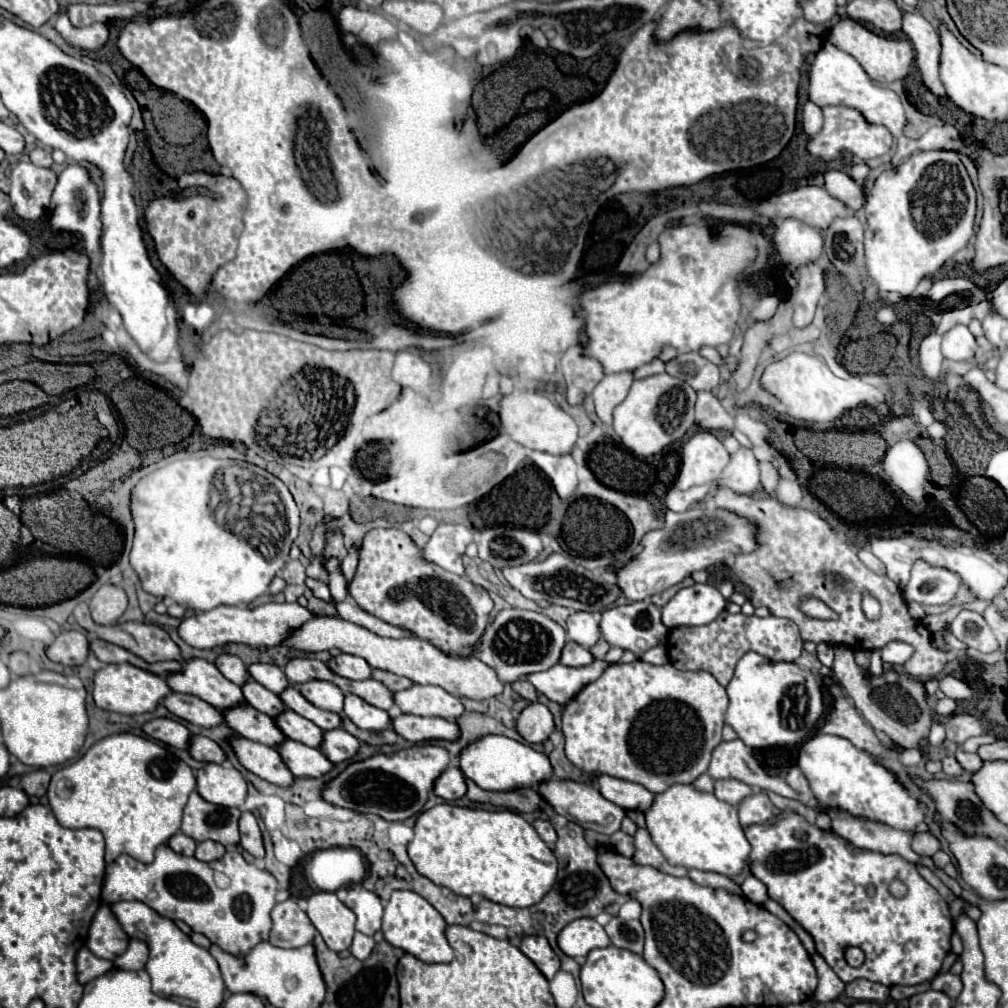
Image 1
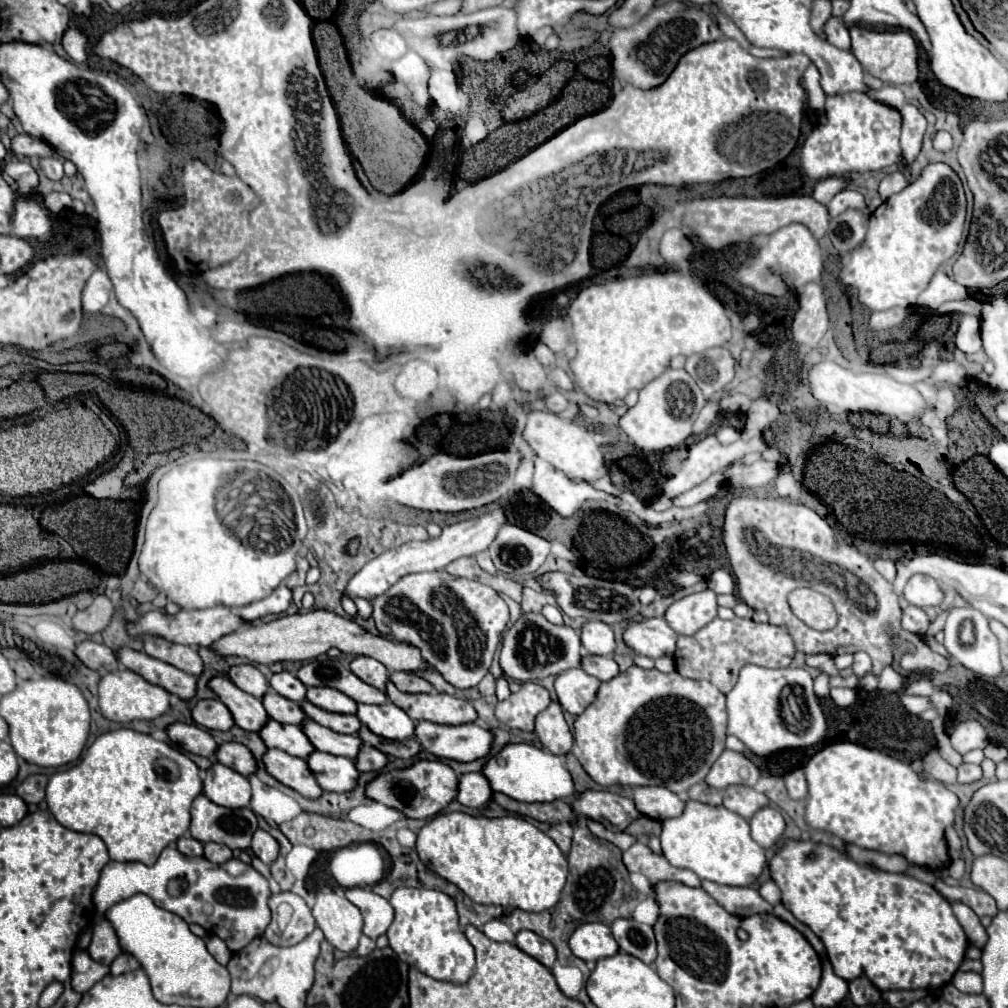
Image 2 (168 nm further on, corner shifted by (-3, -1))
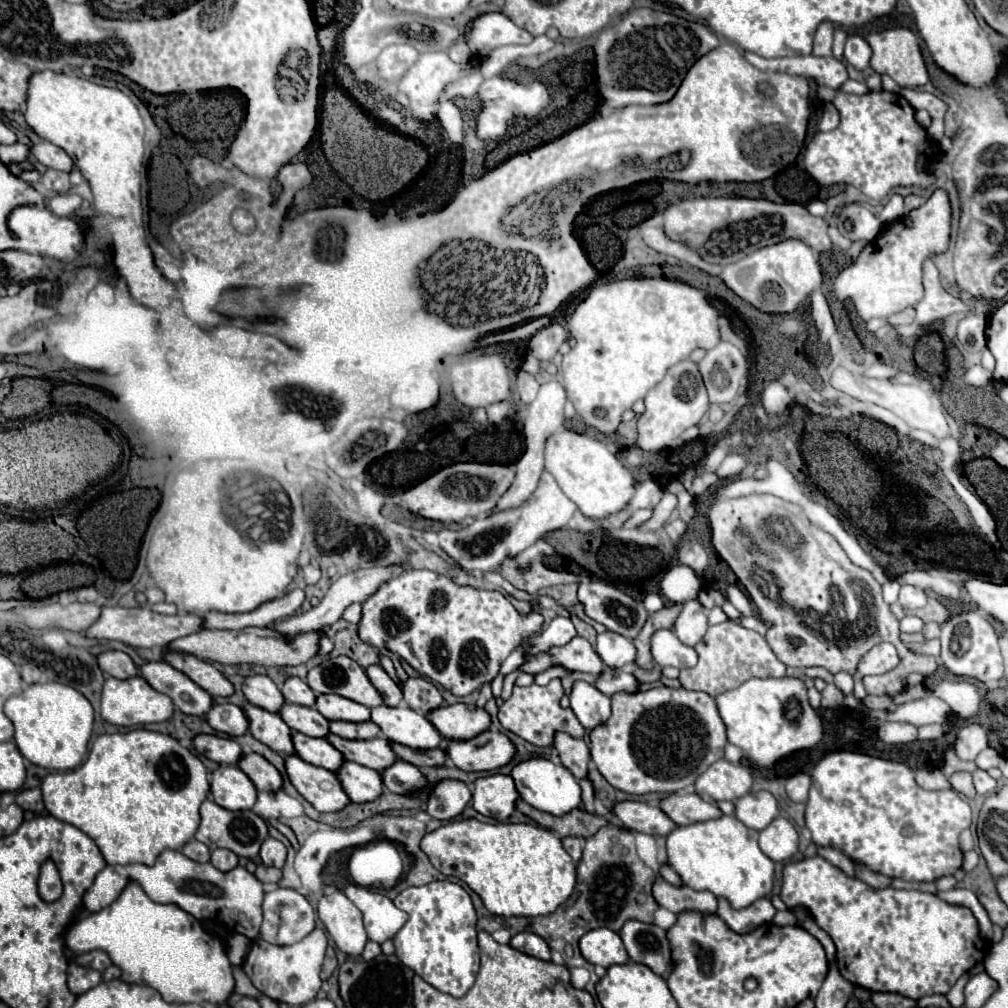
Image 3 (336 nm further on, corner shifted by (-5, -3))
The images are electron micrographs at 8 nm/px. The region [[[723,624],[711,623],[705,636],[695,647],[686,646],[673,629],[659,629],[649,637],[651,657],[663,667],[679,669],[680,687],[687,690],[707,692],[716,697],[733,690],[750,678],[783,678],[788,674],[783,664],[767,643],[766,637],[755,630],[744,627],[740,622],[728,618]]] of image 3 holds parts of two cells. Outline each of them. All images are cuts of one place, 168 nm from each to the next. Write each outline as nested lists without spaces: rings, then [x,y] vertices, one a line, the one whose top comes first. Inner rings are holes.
[[[723,620],[725,622],[717,626],[711,623],[705,636],[694,647],[698,662],[691,668],[681,669],[678,676],[680,687],[707,692],[716,697],[737,688],[750,678],[783,678],[788,674],[786,664],[777,658],[764,635],[744,627],[738,621]]]
[[[659,629],[649,637],[651,657],[654,663],[663,667],[675,667],[681,671],[691,668],[698,662],[694,647],[686,646],[673,632],[673,629]]]

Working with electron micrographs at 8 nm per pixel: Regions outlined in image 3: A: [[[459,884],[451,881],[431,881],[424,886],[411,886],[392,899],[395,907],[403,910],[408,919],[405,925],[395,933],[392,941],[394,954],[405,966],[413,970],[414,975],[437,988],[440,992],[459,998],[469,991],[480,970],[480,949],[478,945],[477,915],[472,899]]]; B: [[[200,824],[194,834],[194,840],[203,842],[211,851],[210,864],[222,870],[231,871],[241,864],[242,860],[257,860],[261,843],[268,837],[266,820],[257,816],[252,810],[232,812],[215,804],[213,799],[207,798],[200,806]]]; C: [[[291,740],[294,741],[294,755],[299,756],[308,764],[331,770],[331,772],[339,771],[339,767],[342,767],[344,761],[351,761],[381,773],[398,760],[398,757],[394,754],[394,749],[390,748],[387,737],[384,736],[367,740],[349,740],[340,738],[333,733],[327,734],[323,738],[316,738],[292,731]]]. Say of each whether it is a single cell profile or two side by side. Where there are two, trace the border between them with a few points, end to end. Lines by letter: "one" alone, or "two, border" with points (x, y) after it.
A: one
B: two, border (211, 851), (216, 847), (225, 847), (233, 851), (241, 860)
C: two, border (323, 737), (341, 754), (344, 760)

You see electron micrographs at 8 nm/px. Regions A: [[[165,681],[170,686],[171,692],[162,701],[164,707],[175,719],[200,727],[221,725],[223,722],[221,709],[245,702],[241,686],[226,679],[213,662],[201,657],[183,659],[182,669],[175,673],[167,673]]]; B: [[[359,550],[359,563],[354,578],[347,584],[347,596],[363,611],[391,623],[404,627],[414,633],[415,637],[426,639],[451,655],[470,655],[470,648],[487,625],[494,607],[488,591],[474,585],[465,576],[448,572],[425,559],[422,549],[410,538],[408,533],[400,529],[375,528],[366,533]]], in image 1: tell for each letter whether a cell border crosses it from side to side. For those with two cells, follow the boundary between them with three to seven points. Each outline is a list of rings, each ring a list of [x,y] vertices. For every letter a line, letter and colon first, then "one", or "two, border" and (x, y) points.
A: two, border (171, 692), (193, 694), (220, 710)
B: one

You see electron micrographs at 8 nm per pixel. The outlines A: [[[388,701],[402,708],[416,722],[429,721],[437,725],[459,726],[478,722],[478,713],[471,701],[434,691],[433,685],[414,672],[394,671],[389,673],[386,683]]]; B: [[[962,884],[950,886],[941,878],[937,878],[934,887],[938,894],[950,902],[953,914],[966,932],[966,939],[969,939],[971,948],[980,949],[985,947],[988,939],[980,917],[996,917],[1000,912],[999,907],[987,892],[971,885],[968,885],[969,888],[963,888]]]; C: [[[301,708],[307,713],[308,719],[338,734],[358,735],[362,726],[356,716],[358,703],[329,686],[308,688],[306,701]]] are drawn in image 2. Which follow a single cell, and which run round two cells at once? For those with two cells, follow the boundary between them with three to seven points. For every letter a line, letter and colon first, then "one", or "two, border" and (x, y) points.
A: two, border (388, 679), (404, 692), (420, 693), (433, 691)
B: two, border (950, 903), (960, 900), (966, 903), (979, 917)
C: two, border (306, 701), (308, 700), (328, 711), (352, 713), (355, 715)

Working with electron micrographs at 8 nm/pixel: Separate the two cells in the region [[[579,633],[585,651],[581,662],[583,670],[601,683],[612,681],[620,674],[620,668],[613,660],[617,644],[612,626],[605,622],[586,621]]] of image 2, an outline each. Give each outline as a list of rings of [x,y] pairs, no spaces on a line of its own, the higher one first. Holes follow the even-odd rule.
[[[586,621],[579,629],[582,649],[588,654],[597,656],[615,655],[615,636],[612,626],[605,622]]]
[[[584,653],[582,659],[582,667],[587,674],[598,678],[598,681],[609,682],[620,674],[620,668],[613,657],[597,656]]]

